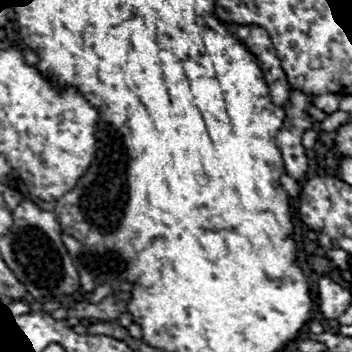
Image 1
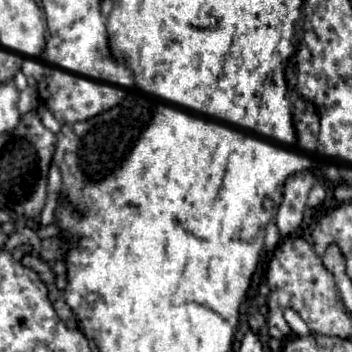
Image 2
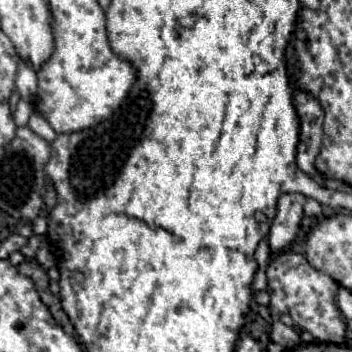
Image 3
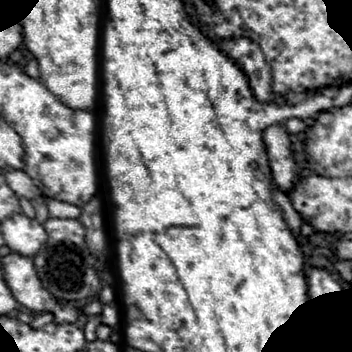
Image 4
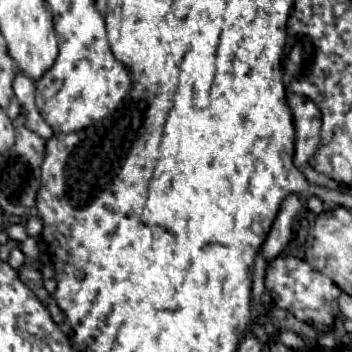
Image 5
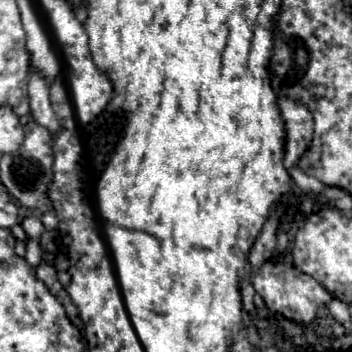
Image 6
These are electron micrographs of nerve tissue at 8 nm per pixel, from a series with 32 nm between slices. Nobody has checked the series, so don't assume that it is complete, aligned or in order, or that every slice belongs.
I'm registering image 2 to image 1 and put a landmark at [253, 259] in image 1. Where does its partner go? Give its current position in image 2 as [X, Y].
[202, 278]

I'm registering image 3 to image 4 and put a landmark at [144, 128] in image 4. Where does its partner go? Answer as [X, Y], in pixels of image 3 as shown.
[194, 131]

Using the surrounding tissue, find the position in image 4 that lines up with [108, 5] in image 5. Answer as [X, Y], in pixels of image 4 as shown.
[40, 70]

